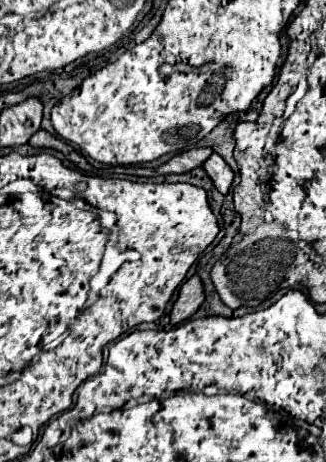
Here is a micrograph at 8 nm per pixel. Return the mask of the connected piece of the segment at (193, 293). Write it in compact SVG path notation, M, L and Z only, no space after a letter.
M193 275L179 289L179 297L171 311L171 325L179 325L179 323L187 321L203 305L203 301L205 301L203 281L199 275Z

